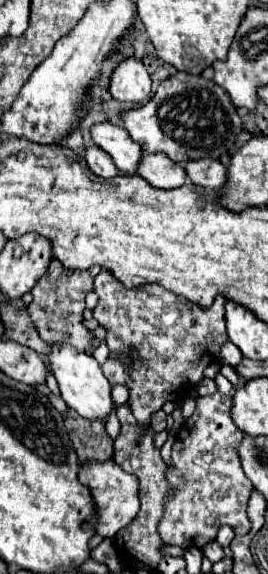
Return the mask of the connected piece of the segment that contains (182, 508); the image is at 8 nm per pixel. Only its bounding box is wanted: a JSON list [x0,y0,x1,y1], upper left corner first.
[160,393,252,549]

